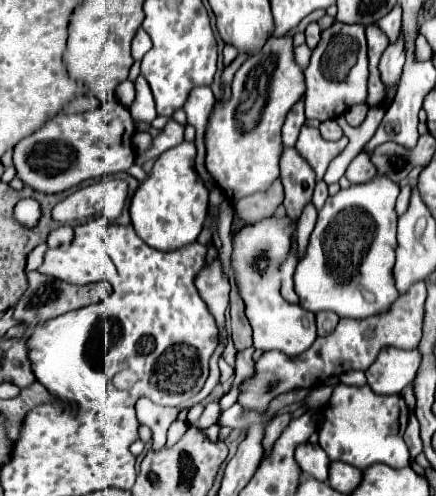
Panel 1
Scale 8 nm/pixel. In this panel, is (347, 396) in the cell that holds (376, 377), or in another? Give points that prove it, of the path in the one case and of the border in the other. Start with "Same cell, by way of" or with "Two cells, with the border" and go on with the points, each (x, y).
Two cells, with the border (367, 384), (375, 393), (381, 395), (389, 396), (401, 394)

